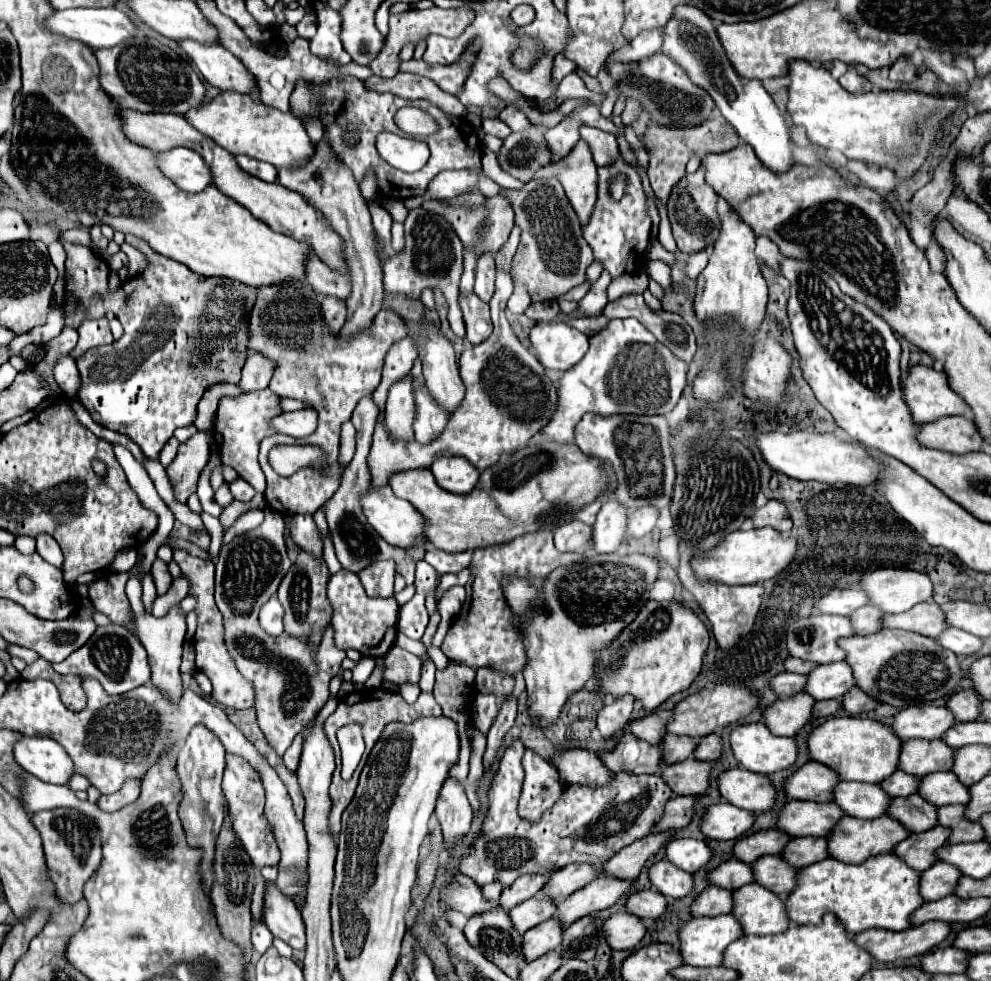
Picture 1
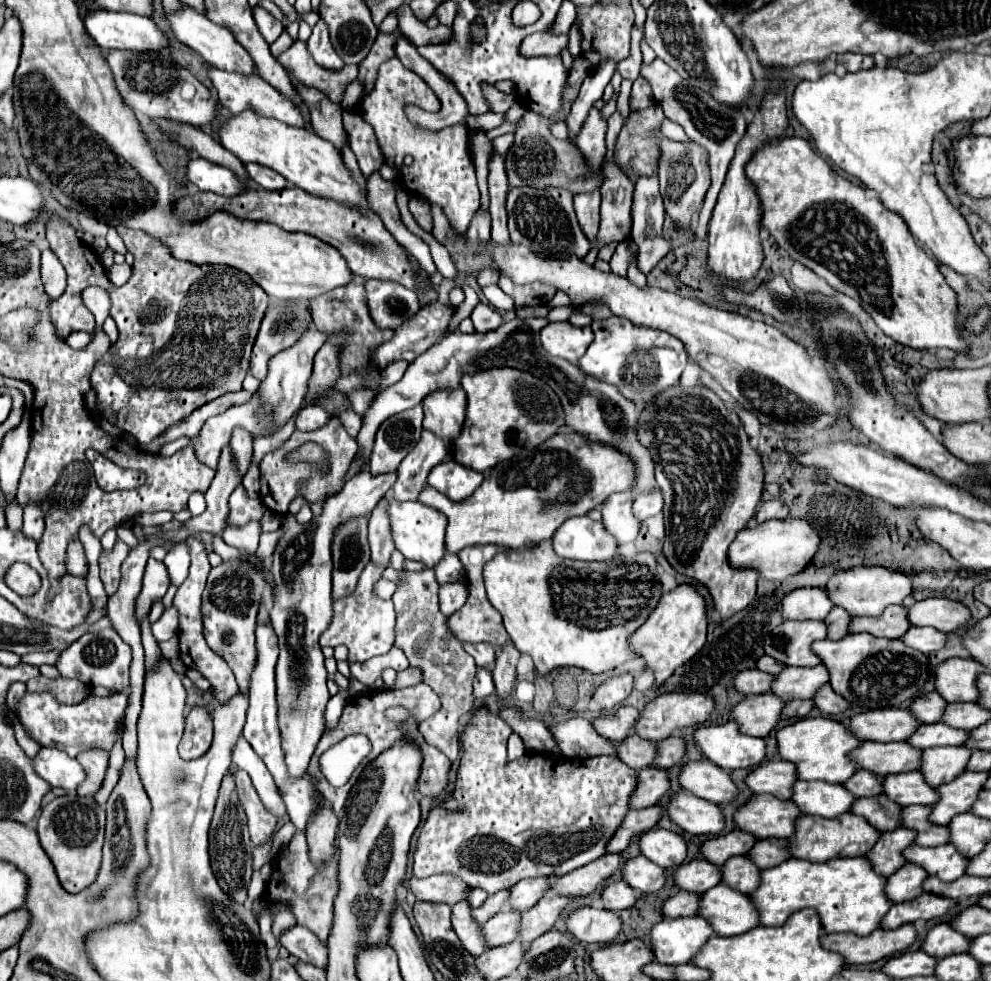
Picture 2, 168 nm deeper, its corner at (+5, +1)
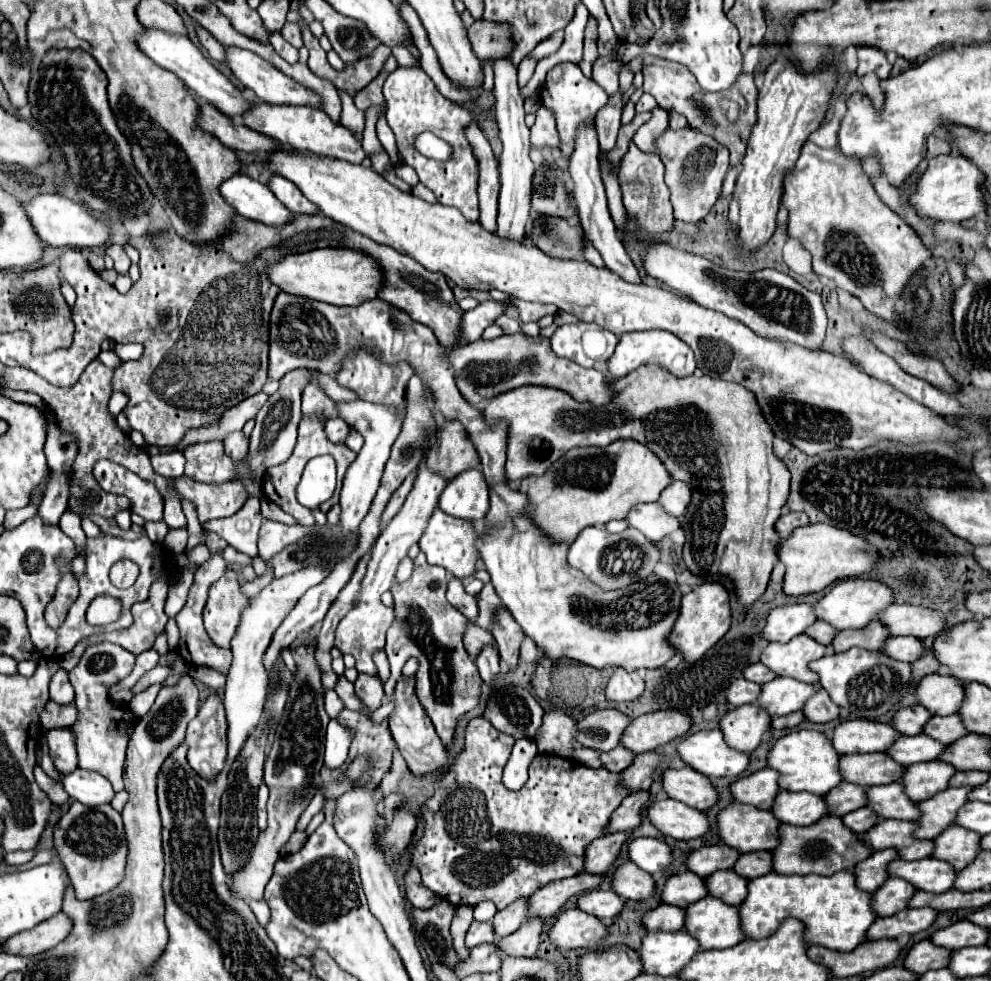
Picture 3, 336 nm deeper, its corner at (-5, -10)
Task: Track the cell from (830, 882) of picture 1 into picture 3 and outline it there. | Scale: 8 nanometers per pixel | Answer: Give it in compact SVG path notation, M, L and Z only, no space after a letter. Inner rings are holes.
M850 870L836 872L832 876L784 876L768 872L760 878L748 880L748 894L738 906L740 928L746 938L760 940L770 936L784 918L792 916L804 924L804 940L808 944L820 944L830 950L850 952L866 940L868 926L876 920L870 906L870 894L862 892L854 884Z

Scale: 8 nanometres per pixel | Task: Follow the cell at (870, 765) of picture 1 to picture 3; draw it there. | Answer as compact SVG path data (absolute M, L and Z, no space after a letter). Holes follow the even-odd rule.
M798 730L778 738L768 750L766 762L768 762L768 768L774 768L780 774L778 786L782 790L812 792L812 794L824 796L830 788L842 782L842 776L838 772L838 758L840 754L834 752L830 740L824 734L814 730Z

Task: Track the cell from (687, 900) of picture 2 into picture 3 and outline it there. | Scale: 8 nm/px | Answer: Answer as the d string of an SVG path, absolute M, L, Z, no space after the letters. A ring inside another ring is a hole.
M660 904L658 908L648 910L642 916L642 926L648 932L658 932L658 930L676 932L676 930L682 930L684 928L684 910L676 908L676 906Z

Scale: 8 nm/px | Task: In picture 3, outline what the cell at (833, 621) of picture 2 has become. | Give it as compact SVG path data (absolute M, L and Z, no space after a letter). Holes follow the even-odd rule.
M818 620L818 622L812 624L808 630L804 630L804 634L810 636L810 638L814 638L816 642L828 646L828 644L832 644L832 636L836 634L836 628L832 628L830 624L824 624L822 620Z

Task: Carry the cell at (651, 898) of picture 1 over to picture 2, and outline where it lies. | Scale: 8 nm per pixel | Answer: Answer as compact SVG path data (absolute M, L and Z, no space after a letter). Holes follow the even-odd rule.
M614 881L614 883L610 883L610 885L602 891L604 907L610 909L610 911L632 909L638 899L640 899L640 893L638 893L636 889L632 889L626 881Z

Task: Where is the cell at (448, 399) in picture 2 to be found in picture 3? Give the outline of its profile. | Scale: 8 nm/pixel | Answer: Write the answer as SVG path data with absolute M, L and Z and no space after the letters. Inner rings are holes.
M448 422L442 424L442 432L438 434L434 448L430 450L426 464L428 470L444 476L446 480L452 480L460 472L478 468L480 458L474 444L468 440L464 428L456 422Z

